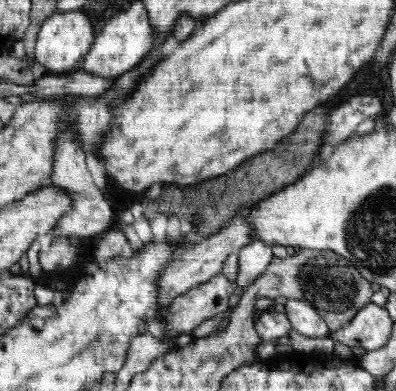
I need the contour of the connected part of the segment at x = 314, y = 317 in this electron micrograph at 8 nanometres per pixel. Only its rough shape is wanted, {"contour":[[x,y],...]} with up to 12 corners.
{"contour":[[288,299],[291,328],[307,337],[328,337],[328,325],[316,309]]}

